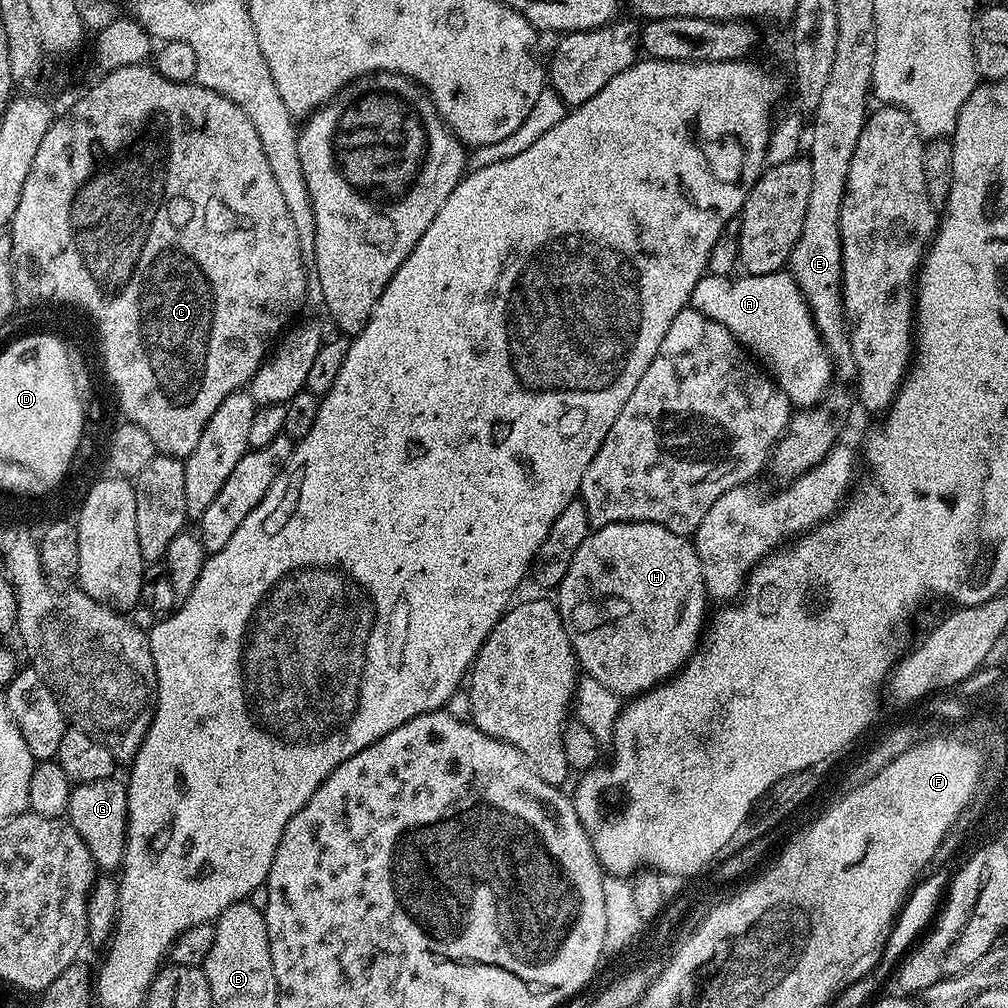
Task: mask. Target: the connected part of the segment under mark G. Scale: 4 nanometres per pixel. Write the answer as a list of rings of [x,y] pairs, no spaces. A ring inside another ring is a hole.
[[[123,779],[75,785],[70,794],[66,819],[86,844],[97,869],[112,874],[123,865],[128,837],[128,790]]]

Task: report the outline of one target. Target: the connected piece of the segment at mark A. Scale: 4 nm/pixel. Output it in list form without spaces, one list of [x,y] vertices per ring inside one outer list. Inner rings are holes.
[[[779,270],[777,272],[758,274],[733,274],[730,276],[713,276],[706,274],[696,283],[692,291],[691,307],[696,308],[706,318],[726,326],[737,342],[770,373],[776,385],[788,395],[789,400],[797,409],[810,408],[820,403],[829,391],[834,365],[832,357],[828,355],[826,346],[822,342],[820,332],[808,309],[806,298],[792,277],[791,271]]]

